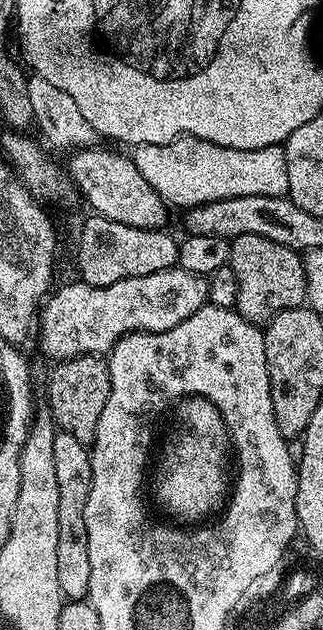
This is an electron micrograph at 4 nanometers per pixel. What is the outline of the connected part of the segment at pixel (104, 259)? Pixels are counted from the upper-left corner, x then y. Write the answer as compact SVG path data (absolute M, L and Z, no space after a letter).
M90 216L79 230L78 277L90 286L117 284L117 280L129 280L133 276L149 276L153 272L167 270L179 261L179 242L166 229L146 230L129 224L117 224L98 216Z

